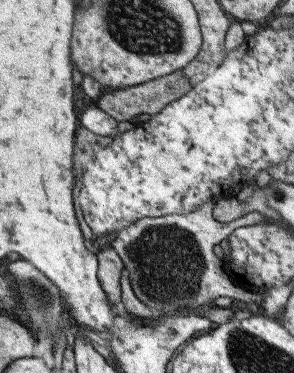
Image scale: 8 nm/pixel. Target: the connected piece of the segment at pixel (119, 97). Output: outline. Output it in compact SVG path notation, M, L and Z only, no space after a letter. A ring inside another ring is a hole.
M183 69L170 73L169 76L157 77L129 88L103 90L98 97L97 105L119 122L130 121L141 113L148 113L148 115L153 116L160 113L169 103L186 95L191 90L193 84L194 82L186 77L186 70Z

